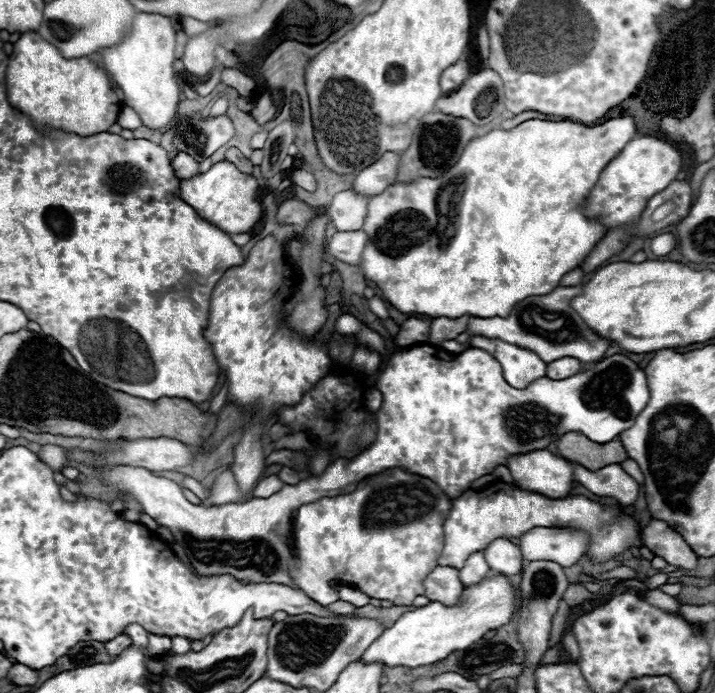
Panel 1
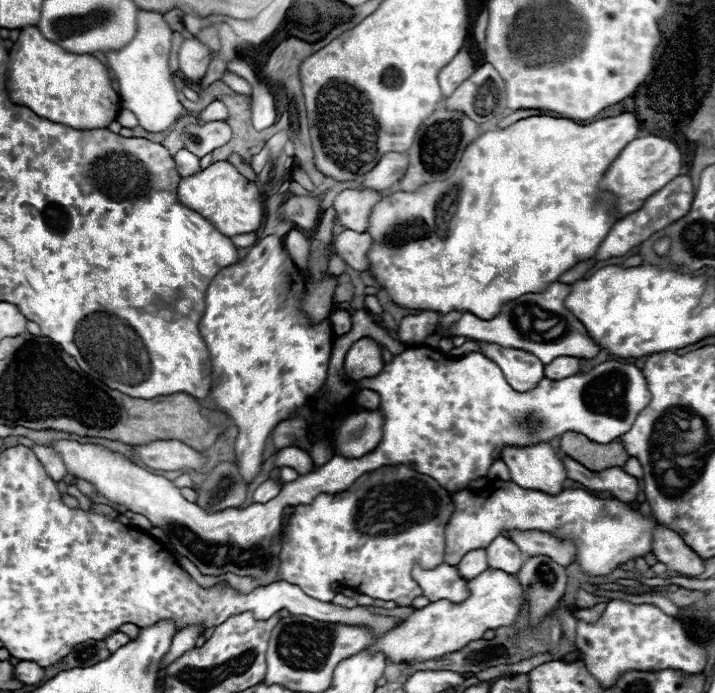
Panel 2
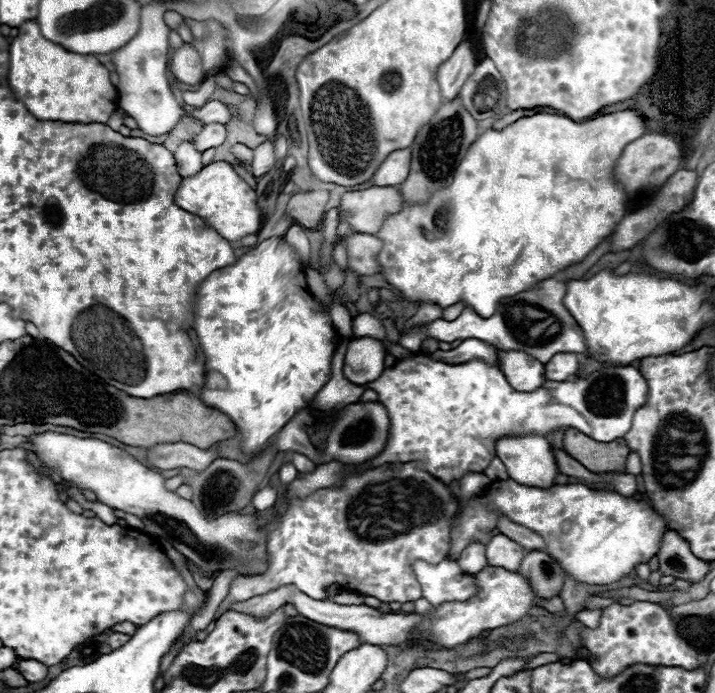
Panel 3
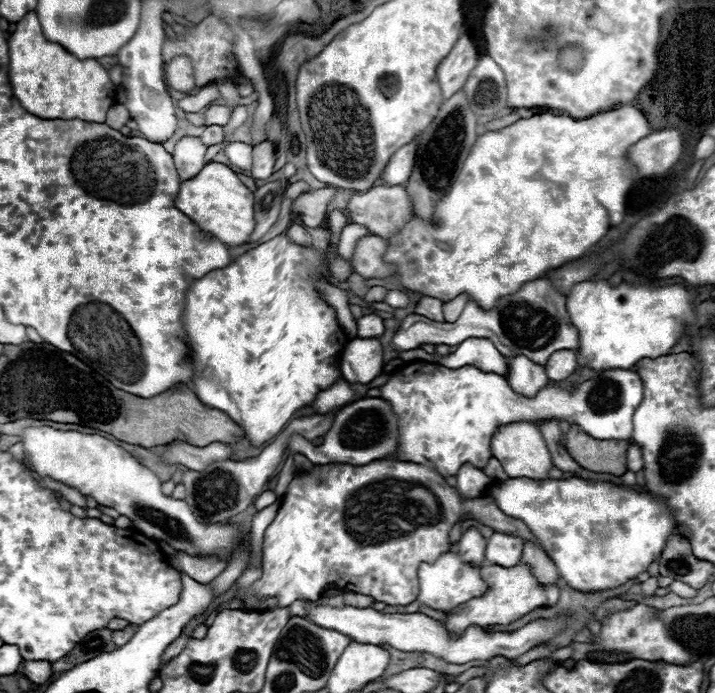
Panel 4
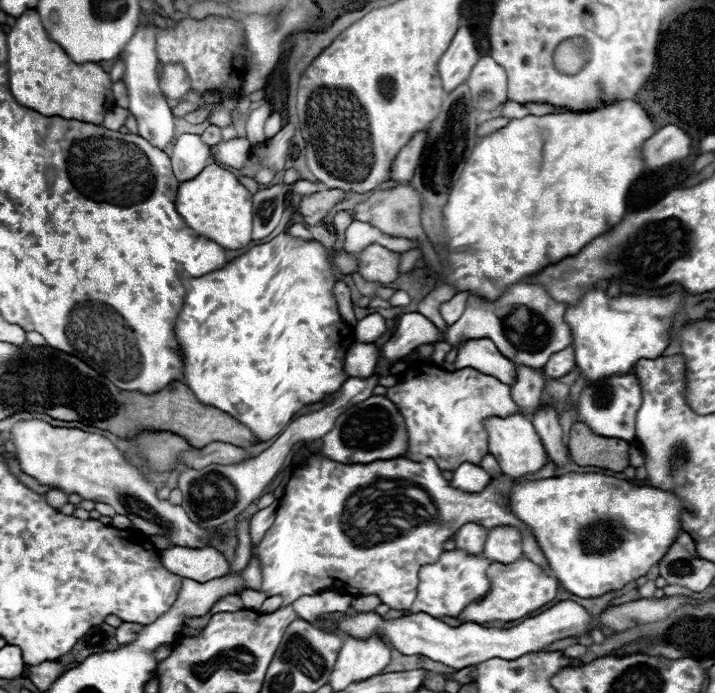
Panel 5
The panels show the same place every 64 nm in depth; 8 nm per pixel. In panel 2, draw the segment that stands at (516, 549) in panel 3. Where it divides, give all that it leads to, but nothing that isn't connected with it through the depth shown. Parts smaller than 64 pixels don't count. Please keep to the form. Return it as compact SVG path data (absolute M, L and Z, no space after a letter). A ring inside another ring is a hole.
M496 536L496 540L492 540L492 544L486 548L486 556L490 568L504 570L508 574L518 574L526 560L524 552L520 552L520 548L506 536Z

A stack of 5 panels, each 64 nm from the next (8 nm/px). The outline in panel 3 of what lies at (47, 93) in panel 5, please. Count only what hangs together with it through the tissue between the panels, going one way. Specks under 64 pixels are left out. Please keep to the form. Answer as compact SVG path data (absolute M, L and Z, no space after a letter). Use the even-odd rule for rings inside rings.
M36 20L20 24L18 36L10 42L8 86L38 120L106 124L118 106L118 90L110 82L110 72L94 56L80 56L46 40Z

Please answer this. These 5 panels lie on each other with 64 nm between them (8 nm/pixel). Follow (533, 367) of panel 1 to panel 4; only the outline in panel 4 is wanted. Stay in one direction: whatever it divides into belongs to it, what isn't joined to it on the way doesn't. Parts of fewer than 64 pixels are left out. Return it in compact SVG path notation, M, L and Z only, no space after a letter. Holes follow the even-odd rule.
M516 356L516 360L508 360L508 364L508 382L516 394L524 398L534 398L548 384L544 366L532 364L530 360L524 360L524 356Z

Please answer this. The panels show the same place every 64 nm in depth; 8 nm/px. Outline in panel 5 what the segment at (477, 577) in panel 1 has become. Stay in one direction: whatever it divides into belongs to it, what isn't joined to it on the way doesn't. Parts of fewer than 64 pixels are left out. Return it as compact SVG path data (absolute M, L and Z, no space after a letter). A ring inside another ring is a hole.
M466 522L464 526L460 526L460 530L454 534L454 542L456 548L466 550L474 556L482 556L484 550L484 542L486 542L486 534L488 530L482 524L476 522Z

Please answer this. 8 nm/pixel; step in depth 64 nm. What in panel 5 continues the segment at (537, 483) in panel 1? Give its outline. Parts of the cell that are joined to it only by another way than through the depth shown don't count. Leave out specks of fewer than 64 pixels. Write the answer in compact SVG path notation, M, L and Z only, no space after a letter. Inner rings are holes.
M510 414L506 418L492 416L484 420L486 432L488 432L488 452L498 460L502 472L510 478L520 478L524 474L536 474L546 462L548 454L542 446L540 436L536 434L532 422L520 414Z

